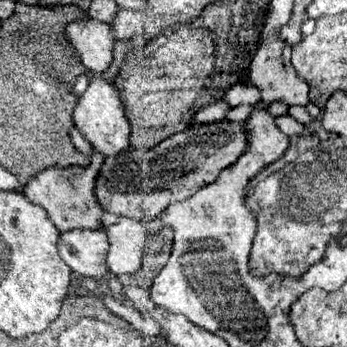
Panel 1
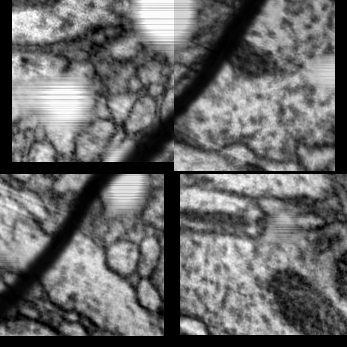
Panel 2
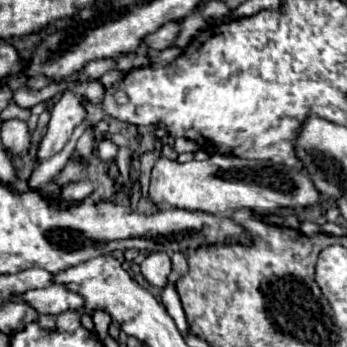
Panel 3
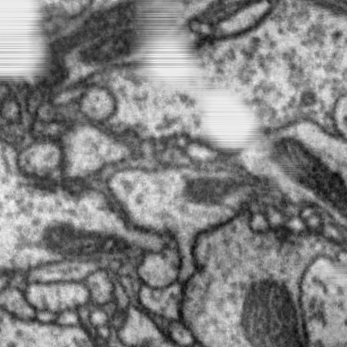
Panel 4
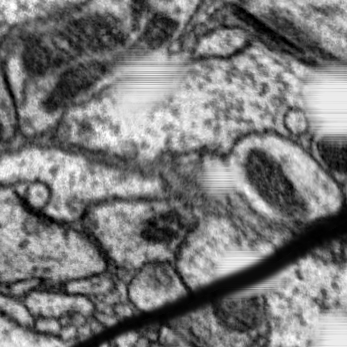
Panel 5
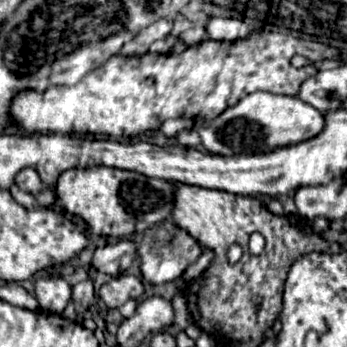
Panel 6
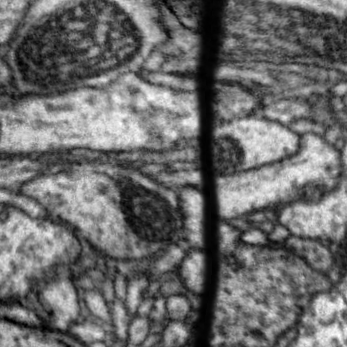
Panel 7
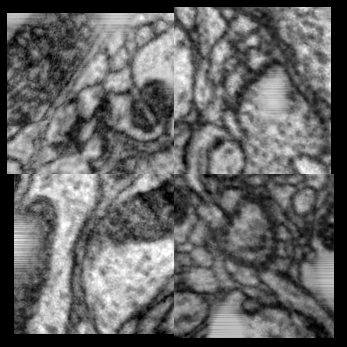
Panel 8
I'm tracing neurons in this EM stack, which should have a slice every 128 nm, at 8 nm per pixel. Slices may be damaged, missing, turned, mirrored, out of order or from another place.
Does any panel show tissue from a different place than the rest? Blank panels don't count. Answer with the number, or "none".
1

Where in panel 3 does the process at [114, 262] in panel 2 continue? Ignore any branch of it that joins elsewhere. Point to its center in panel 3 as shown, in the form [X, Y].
[156, 268]

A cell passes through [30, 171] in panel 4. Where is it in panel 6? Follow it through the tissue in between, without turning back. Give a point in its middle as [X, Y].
[29, 180]

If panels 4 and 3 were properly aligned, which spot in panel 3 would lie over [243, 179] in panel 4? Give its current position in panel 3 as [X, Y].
[237, 167]

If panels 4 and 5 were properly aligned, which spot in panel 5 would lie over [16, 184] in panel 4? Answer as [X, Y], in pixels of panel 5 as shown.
[11, 218]

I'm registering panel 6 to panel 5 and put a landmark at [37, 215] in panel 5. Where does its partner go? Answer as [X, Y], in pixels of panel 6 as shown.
[29, 203]

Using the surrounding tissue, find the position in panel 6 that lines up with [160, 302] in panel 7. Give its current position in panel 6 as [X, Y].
[131, 276]

